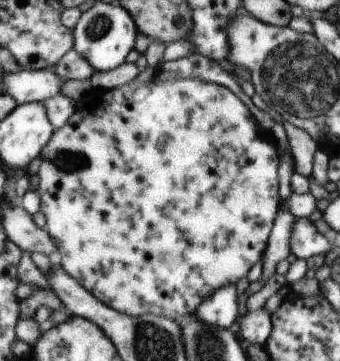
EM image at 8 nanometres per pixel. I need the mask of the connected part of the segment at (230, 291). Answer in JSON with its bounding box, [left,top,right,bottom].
[196,284,242,330]

